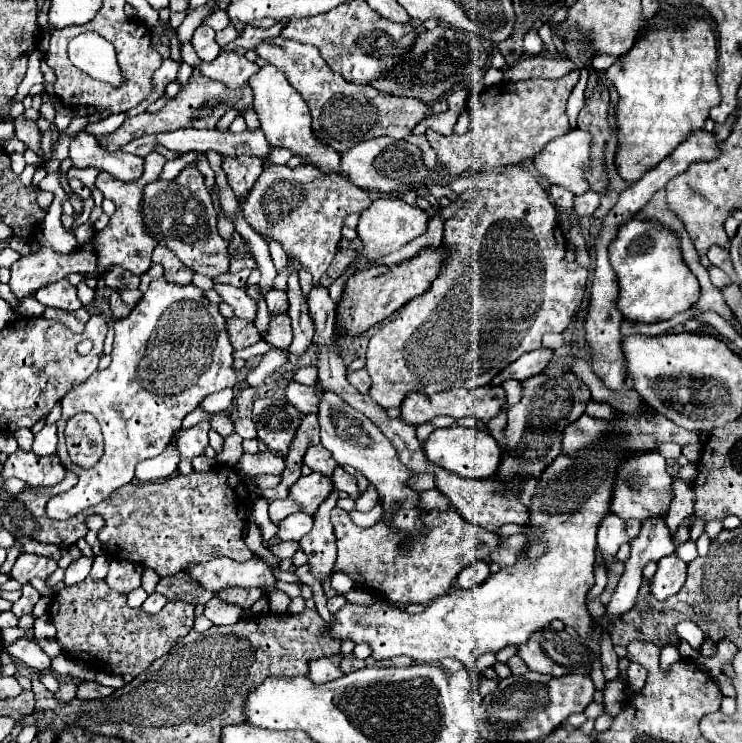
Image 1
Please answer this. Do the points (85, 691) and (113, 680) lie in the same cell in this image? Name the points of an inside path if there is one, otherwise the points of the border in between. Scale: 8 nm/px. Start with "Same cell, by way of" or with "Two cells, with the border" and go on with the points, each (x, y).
Two cells, with the border (95, 681), (98, 684), (115, 689)

